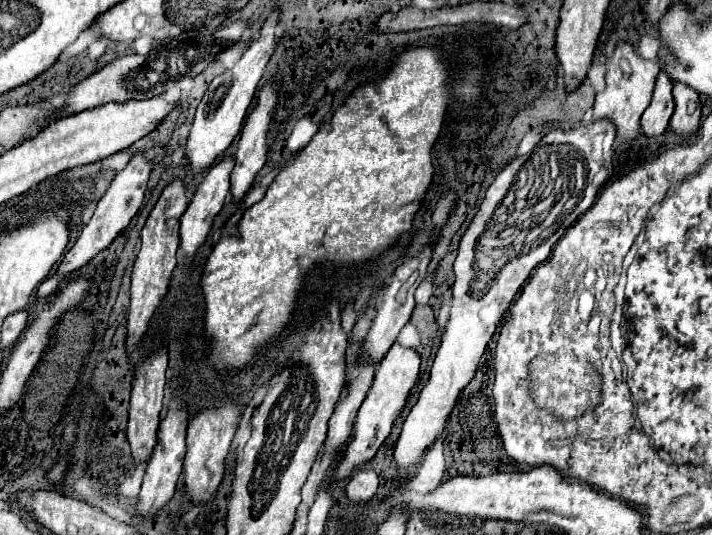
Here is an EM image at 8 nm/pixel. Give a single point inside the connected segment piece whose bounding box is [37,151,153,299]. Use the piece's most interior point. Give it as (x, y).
(118, 206)

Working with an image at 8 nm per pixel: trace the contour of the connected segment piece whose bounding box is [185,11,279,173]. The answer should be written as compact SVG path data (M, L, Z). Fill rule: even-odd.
M273 11L267 19L267 23L261 29L259 39L255 39L249 49L245 51L245 55L239 59L239 63L231 69L227 69L225 73L221 73L219 77L215 77L205 93L205 97L201 99L193 123L191 123L191 131L185 143L185 153L187 153L187 161L193 173L205 173L219 155L223 155L227 151L227 147L233 143L235 135L241 131L241 123L247 115L247 109L255 97L257 85L265 73L265 67L275 51L275 25L277 25L277 17L279 13Z

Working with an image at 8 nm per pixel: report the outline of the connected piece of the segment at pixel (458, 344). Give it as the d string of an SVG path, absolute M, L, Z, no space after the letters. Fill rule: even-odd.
M595 121L589 127L579 127L579 129L571 129L571 131L559 131L559 129L549 131L529 155L515 157L489 185L477 215L473 217L471 225L465 229L461 243L459 243L459 253L457 253L455 267L453 267L455 283L453 283L451 319L445 327L441 347L433 361L431 377L429 377L427 385L423 387L419 401L407 415L401 437L395 447L395 463L399 467L401 477L405 477L407 471L423 459L425 451L433 445L437 435L445 429L445 423L449 419L451 409L455 407L459 393L473 379L479 359L485 353L485 347L491 341L505 311L509 309L515 293L531 277L531 271L551 255L555 243L565 235L565 231L593 205L599 189L611 177L613 141L615 141L615 129L613 129L613 123L609 123L609 121Z

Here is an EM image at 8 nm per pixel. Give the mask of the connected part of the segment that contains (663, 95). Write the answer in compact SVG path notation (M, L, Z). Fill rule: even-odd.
M661 71L657 77L657 83L655 83L653 99L651 99L649 107L645 109L645 113L641 115L641 129L647 137L659 137L665 133L669 119L673 115L673 109L675 109L671 89L673 89L671 79Z

